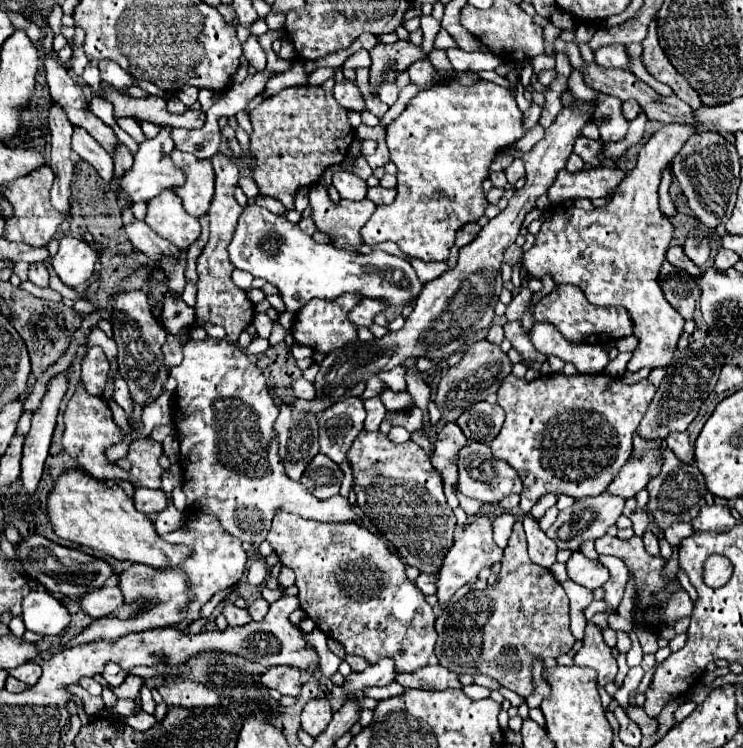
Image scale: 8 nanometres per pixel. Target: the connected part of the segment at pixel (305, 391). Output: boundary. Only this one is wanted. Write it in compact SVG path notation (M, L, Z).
M305 378L295 380L295 382L291 384L291 388L293 388L295 396L297 396L297 398L303 398L303 400L313 400L313 398L317 396L315 386L313 386L309 380L305 380Z

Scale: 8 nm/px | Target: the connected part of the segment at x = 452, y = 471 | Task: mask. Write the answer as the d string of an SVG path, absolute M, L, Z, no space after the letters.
M445 424L445 428L437 436L435 450L431 456L433 468L443 478L445 496L447 496L447 502L451 508L459 506L459 500L455 496L457 476L459 476L457 474L457 454L463 446L467 446L467 438L465 438L465 434L461 434L461 428L457 424Z

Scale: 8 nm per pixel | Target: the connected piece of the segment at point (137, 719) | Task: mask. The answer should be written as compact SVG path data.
M143 710L127 716L125 720L127 720L127 724L129 724L131 728L135 728L135 730L149 730L149 728L155 724L155 716L153 716L153 714L147 714L147 712L143 712Z

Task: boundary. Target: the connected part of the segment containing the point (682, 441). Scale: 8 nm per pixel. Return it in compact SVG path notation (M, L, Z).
M677 432L677 434L669 434L669 438L665 440L669 450L683 462L683 464L691 464L693 462L693 448L689 444L689 436L687 432Z

